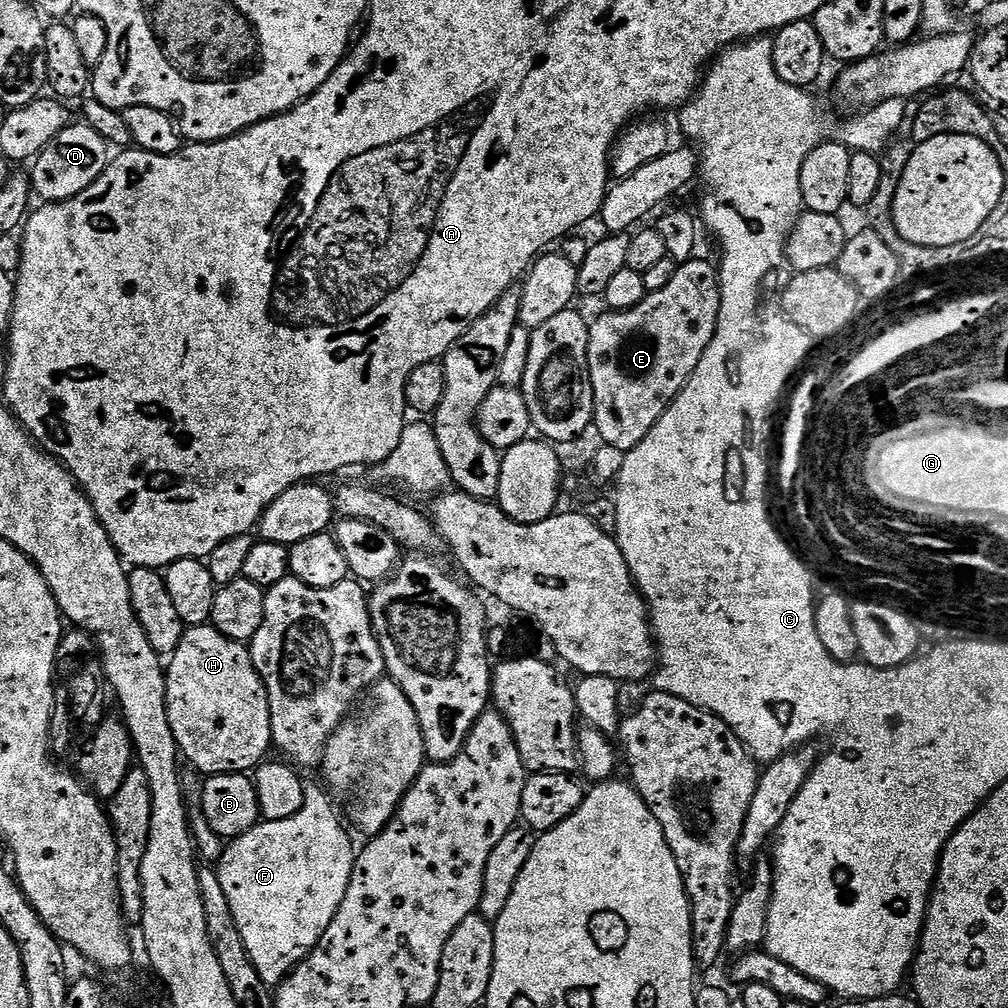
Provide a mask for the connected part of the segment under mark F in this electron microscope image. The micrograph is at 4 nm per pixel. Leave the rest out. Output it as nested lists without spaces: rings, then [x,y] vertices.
[[[311,782],[305,783],[302,810],[290,818],[264,820],[243,832],[225,847],[215,869],[230,904],[234,923],[242,936],[246,954],[262,982],[269,986],[280,985],[285,976],[312,953],[322,934],[326,934],[326,926],[334,922],[334,914],[338,914],[342,898],[346,898],[356,865],[358,852],[355,847],[352,849],[349,829],[333,797],[321,788]]]

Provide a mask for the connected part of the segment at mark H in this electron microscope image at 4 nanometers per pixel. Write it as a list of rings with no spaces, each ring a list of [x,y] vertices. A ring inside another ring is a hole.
[[[192,626],[185,631],[178,650],[172,653],[166,664],[166,707],[168,708],[168,717],[170,718],[170,730],[174,730],[174,738],[176,739],[176,744],[180,747],[181,757],[187,763],[189,760],[198,771],[204,772],[203,775],[205,777],[230,774],[231,772],[251,773],[269,755],[269,753],[267,754],[268,748],[270,752],[270,749],[273,747],[268,691],[258,674],[258,670],[254,666],[251,651],[241,641],[226,638],[214,627]]]

